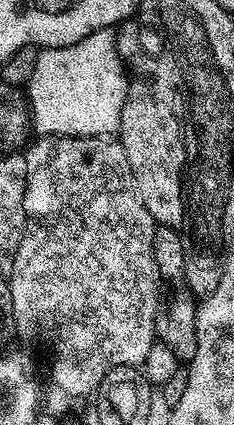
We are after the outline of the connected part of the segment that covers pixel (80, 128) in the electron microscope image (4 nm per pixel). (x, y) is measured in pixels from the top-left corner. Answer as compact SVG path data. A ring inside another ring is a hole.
M114 29L98 30L93 36L85 36L77 44L65 48L40 49L33 76L25 87L26 99L30 105L31 121L34 129L43 136L60 138L98 138L111 136L119 129L121 112L127 100L129 74L121 57L121 46Z

